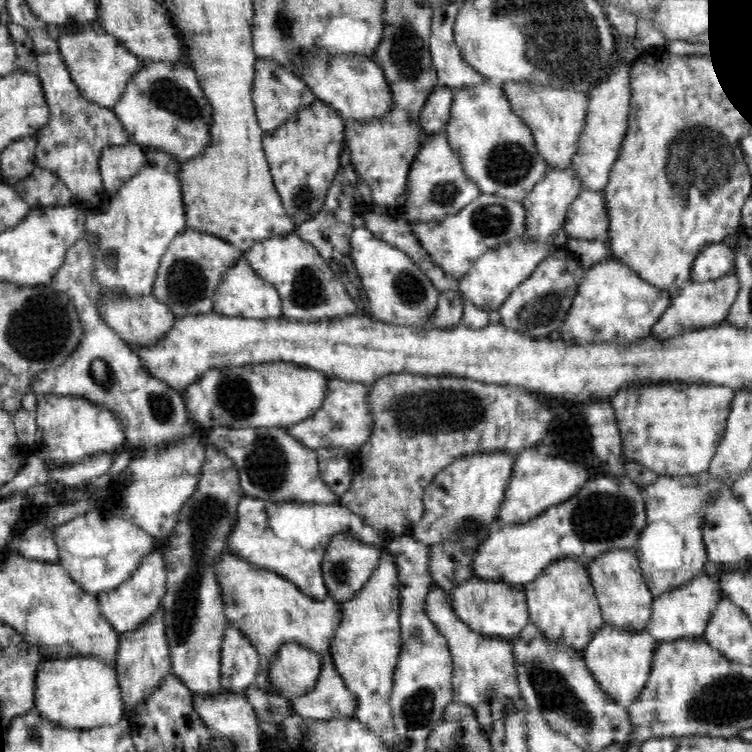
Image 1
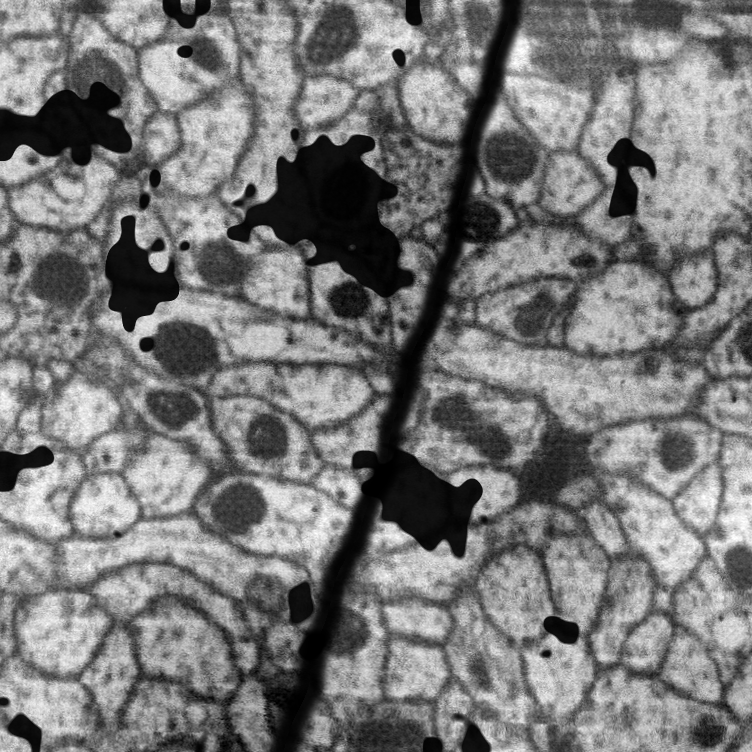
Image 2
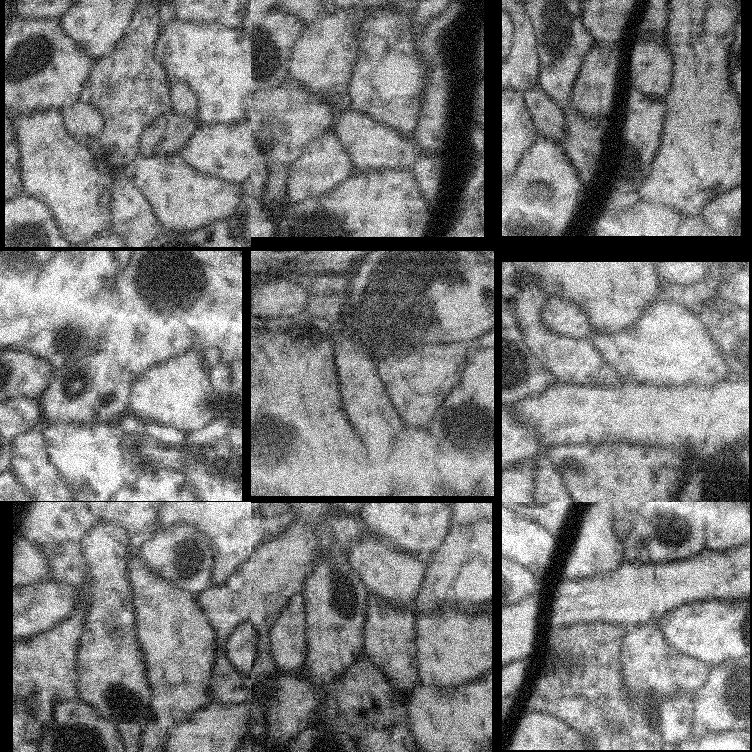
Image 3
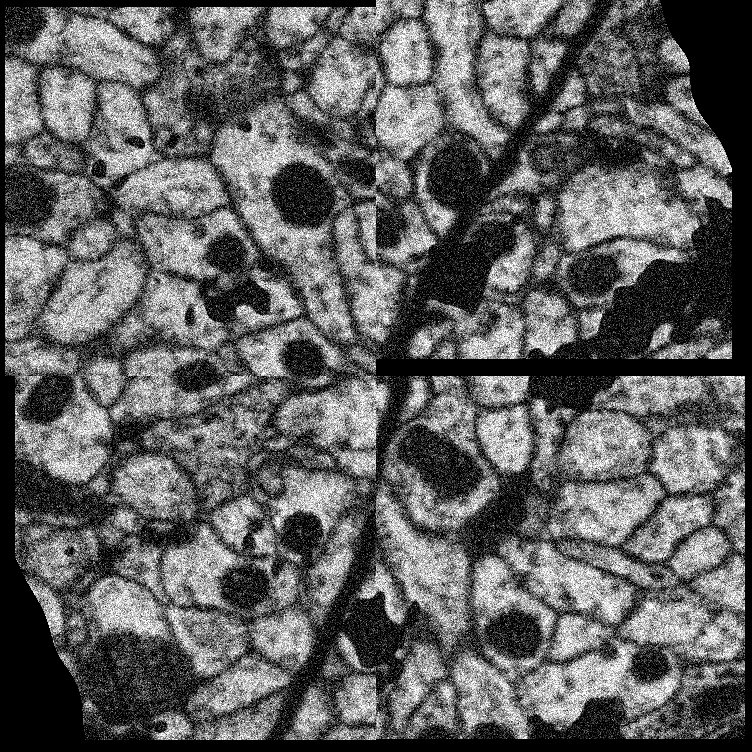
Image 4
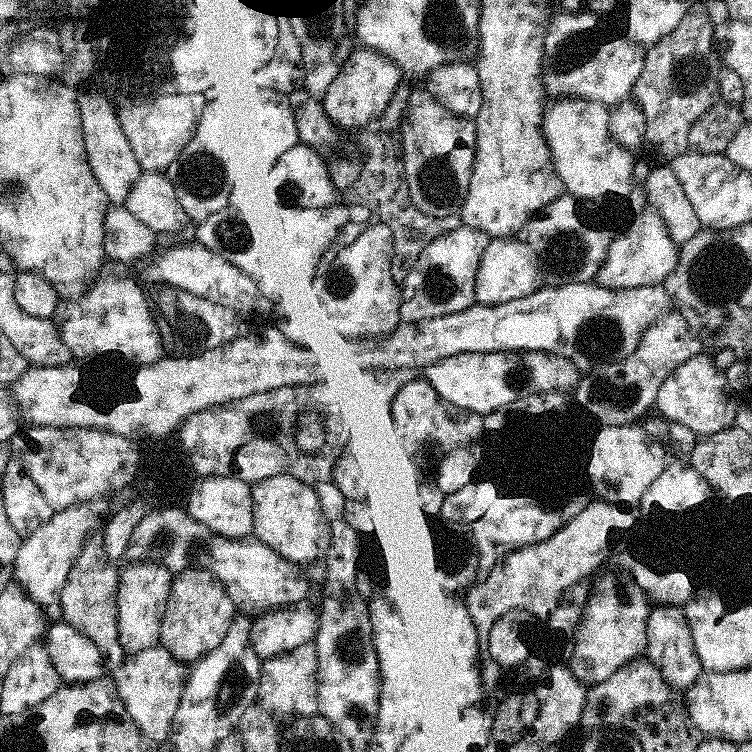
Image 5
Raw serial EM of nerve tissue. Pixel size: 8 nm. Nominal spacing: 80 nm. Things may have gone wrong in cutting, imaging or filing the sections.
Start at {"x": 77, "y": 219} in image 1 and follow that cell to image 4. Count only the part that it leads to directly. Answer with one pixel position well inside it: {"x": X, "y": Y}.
{"x": 119, "y": 107}

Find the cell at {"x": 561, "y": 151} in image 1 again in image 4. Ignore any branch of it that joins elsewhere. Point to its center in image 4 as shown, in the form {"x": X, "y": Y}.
{"x": 211, "y": 638}

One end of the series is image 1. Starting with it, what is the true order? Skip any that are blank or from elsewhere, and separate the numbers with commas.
1, 3, 5, 2, 4

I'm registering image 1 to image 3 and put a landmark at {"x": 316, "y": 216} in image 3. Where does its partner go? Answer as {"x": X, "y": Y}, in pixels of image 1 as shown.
{"x": 744, "y": 679}

